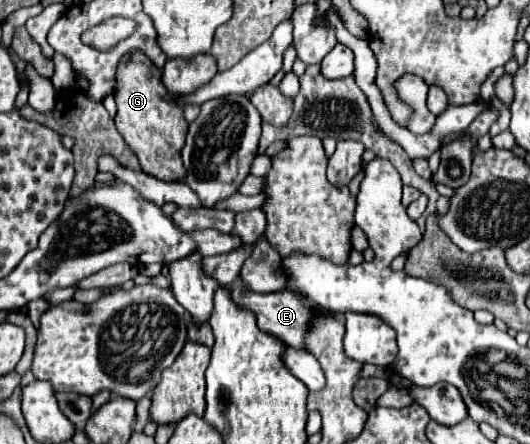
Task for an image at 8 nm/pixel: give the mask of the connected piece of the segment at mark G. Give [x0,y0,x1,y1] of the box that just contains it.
[115,54,187,182]

